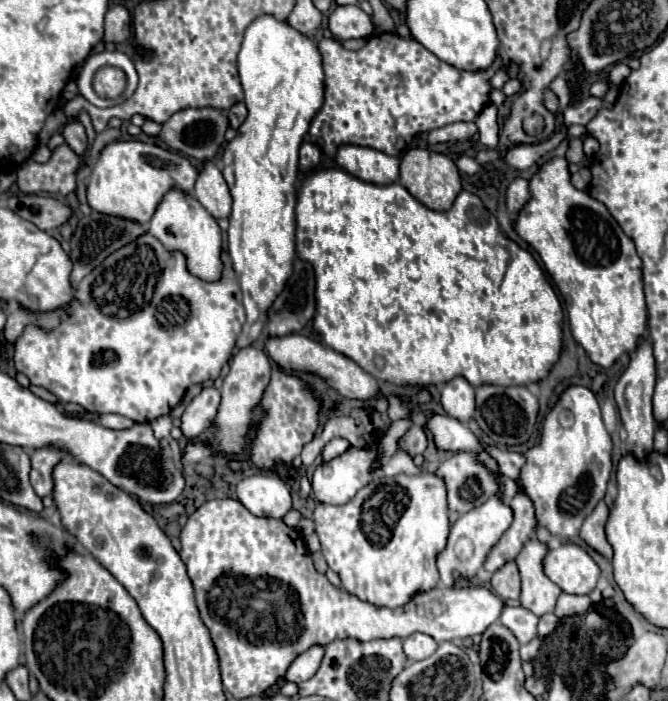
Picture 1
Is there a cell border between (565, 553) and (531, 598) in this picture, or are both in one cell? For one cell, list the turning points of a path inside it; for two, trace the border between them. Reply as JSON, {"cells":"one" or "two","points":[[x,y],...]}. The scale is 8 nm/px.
{"cells":"two","points":[[550,545],[546,556],[543,557],[542,568],[544,574],[552,582],[555,582],[563,590],[563,593]]}

